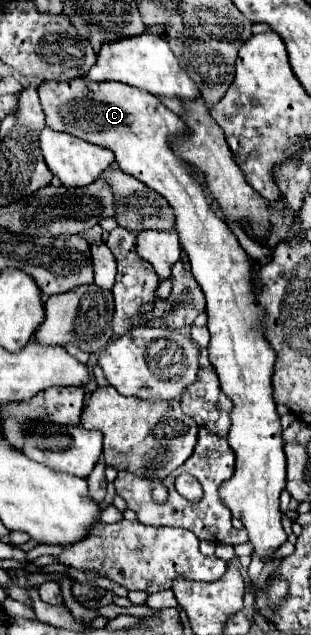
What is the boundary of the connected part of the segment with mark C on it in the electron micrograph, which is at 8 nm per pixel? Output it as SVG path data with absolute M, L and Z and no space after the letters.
M84 78L68 82L48 80L38 88L38 96L50 128L112 150L122 172L164 196L174 210L180 244L190 258L192 276L206 298L210 362L218 372L222 390L234 402L228 442L236 452L236 468L232 478L222 484L220 496L232 516L242 520L248 542L264 564L268 606L276 608L288 596L288 584L276 572L278 560L270 558L266 552L276 550L288 538L282 528L280 512L280 492L286 486L286 458L282 450L280 416L272 400L270 384L276 354L264 340L260 328L262 312L256 304L248 256L228 224L214 214L196 168L174 154L172 140L186 132L186 124L156 96L122 82L90 82Z

